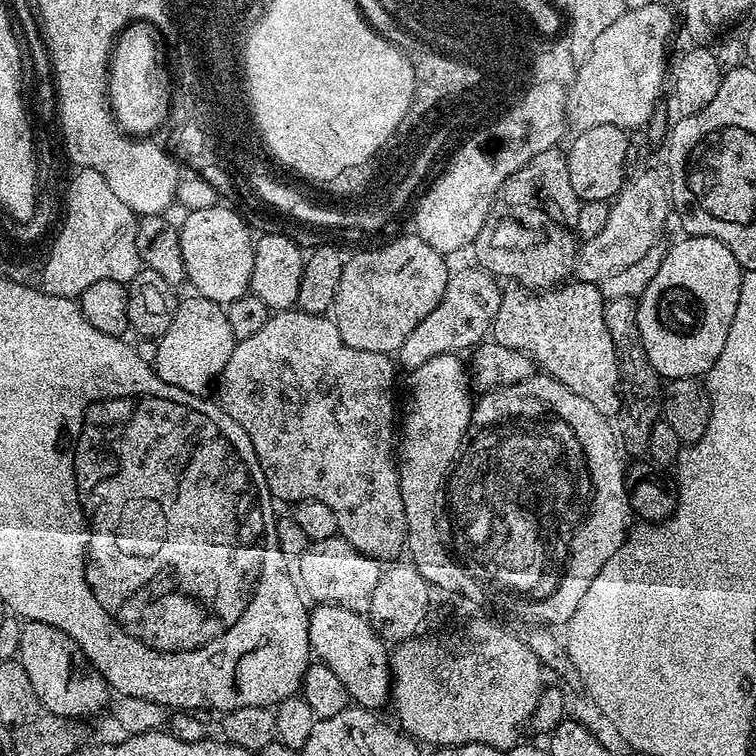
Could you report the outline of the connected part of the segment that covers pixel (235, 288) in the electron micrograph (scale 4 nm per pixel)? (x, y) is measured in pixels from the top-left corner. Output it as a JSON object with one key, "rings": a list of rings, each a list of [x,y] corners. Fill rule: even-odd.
{"rings":[[[218,202],[210,210],[194,210],[184,216],[178,231],[184,275],[195,295],[225,306],[249,295],[256,249],[254,232],[235,208]]]}

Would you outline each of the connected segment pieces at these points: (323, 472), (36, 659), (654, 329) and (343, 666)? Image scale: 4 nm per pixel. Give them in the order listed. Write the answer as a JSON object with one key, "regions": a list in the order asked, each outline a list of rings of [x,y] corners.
{"regions":[[[[289,310],[269,315],[266,326],[262,326],[262,330],[256,331],[245,340],[237,340],[234,350],[230,354],[230,362],[226,362],[218,381],[220,409],[226,414],[230,414],[230,418],[234,418],[234,422],[238,422],[238,426],[242,426],[242,430],[246,430],[250,442],[254,446],[254,454],[258,454],[258,462],[262,466],[266,486],[273,498],[277,501],[289,500],[289,505],[292,506],[299,504],[302,500],[326,502],[326,506],[330,506],[330,510],[334,510],[337,533],[343,536],[346,542],[350,542],[350,546],[354,546],[354,550],[381,562],[391,561],[391,556],[396,556],[399,552],[401,555],[405,551],[408,539],[406,510],[402,506],[402,490],[396,473],[398,460],[394,455],[394,436],[392,440],[392,423],[395,420],[397,423],[398,420],[397,409],[396,412],[392,409],[392,383],[396,380],[396,372],[398,373],[397,365],[389,353],[354,350],[354,346],[346,346],[346,342],[342,342],[342,334],[338,334],[335,319],[324,314],[316,315],[299,310]]],[[[24,620],[20,628],[17,657],[22,670],[26,670],[26,678],[30,678],[30,686],[34,686],[34,694],[38,694],[38,702],[67,720],[83,721],[84,716],[98,715],[110,697],[110,689],[82,654],[78,642],[46,622]]],[[[685,235],[683,239],[664,252],[658,274],[650,278],[650,286],[646,286],[636,306],[646,358],[650,358],[650,366],[665,381],[707,377],[714,362],[718,362],[718,354],[722,354],[722,346],[726,346],[726,334],[730,334],[734,310],[738,310],[742,269],[734,254],[714,238]]],[[[316,604],[308,614],[308,633],[310,634],[310,646],[312,655],[319,663],[330,666],[334,674],[342,681],[342,686],[348,691],[349,697],[359,707],[380,710],[387,705],[392,690],[392,662],[390,659],[390,648],[379,634],[372,628],[367,615],[346,610],[337,604]]]]}

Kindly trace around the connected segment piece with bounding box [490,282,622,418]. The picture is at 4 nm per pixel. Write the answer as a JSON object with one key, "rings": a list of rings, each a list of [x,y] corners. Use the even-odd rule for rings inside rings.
{"rings":[[[568,282],[563,286],[557,286],[547,290],[529,290],[519,286],[508,286],[500,293],[500,305],[498,306],[498,314],[492,323],[491,339],[502,346],[510,346],[510,350],[520,350],[526,355],[531,356],[536,361],[541,373],[554,377],[558,382],[562,382],[562,386],[566,386],[570,390],[574,390],[574,394],[578,394],[581,398],[586,398],[586,402],[590,402],[590,406],[594,406],[594,410],[598,410],[604,416],[612,418],[620,411],[622,405],[622,396],[618,391],[620,384],[618,366],[618,358],[614,350],[614,342],[610,342],[610,330],[606,330],[606,314],[604,313],[605,298],[600,293],[599,287],[594,284],[582,284],[579,282]]]}

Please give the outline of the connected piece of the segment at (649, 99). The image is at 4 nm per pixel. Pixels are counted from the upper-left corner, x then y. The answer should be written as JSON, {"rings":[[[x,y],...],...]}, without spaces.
{"rings":[[[650,2],[646,6],[638,6],[637,8],[627,9],[620,18],[615,19],[613,23],[602,34],[594,39],[592,52],[581,62],[581,66],[576,70],[576,75],[573,76],[571,81],[571,88],[566,93],[567,97],[567,123],[573,124],[573,129],[576,132],[585,132],[594,126],[618,126],[625,130],[633,130],[632,128],[643,129],[648,121],[652,119],[654,113],[657,111],[656,103],[660,100],[660,91],[665,91],[666,77],[670,72],[670,56],[668,60],[668,39],[672,36],[672,12],[664,4],[656,4]]]}

